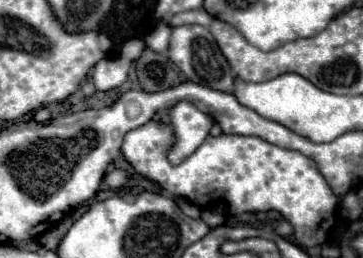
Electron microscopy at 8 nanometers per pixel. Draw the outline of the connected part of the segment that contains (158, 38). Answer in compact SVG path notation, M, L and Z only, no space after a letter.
M159 25L145 37L145 43L155 51L167 51L169 35L171 35L171 27L169 25Z

